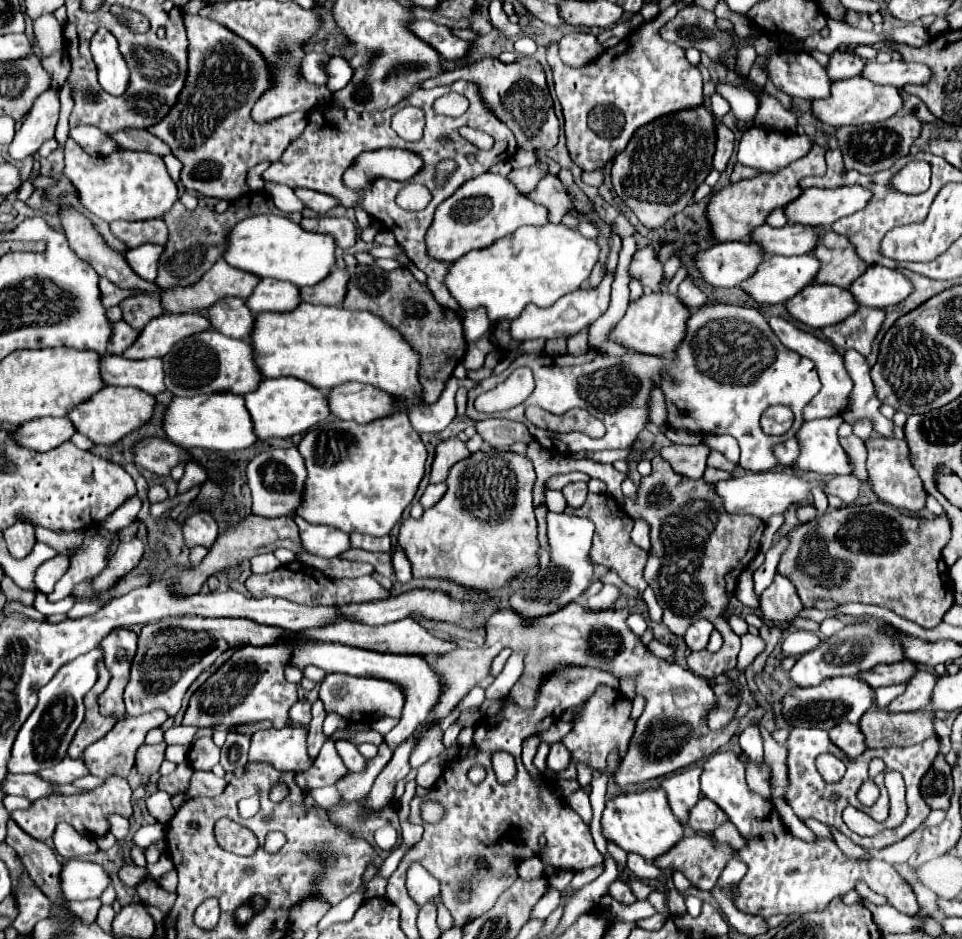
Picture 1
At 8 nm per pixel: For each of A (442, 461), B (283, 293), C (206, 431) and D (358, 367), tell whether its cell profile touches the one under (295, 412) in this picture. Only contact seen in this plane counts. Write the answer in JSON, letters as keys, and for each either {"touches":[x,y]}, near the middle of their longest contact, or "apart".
{"A":"apart","B":"apart","C":{"touches":[250,419]},"D":{"touches":[300,379]}}

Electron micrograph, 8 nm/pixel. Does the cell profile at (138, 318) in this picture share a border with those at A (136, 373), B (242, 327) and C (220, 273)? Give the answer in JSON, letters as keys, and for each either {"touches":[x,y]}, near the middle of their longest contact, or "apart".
{"A":"apart","B":"apart","C":{"touches":[161,301]}}

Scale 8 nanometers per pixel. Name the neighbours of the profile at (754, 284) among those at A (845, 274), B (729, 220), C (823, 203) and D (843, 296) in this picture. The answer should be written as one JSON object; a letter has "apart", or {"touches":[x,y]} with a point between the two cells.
{"A":{"touches":[820,265]},"B":"apart","C":"apart","D":{"touches":[800,291]}}

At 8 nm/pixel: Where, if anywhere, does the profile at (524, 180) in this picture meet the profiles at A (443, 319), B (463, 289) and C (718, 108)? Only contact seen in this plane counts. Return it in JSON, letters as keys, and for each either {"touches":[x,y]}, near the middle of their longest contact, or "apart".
{"A":"apart","B":"apart","C":"apart"}

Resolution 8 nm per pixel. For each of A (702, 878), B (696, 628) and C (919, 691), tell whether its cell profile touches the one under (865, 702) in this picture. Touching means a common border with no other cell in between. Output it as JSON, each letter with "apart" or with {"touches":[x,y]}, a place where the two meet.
{"A":"apart","B":"apart","C":"apart"}

